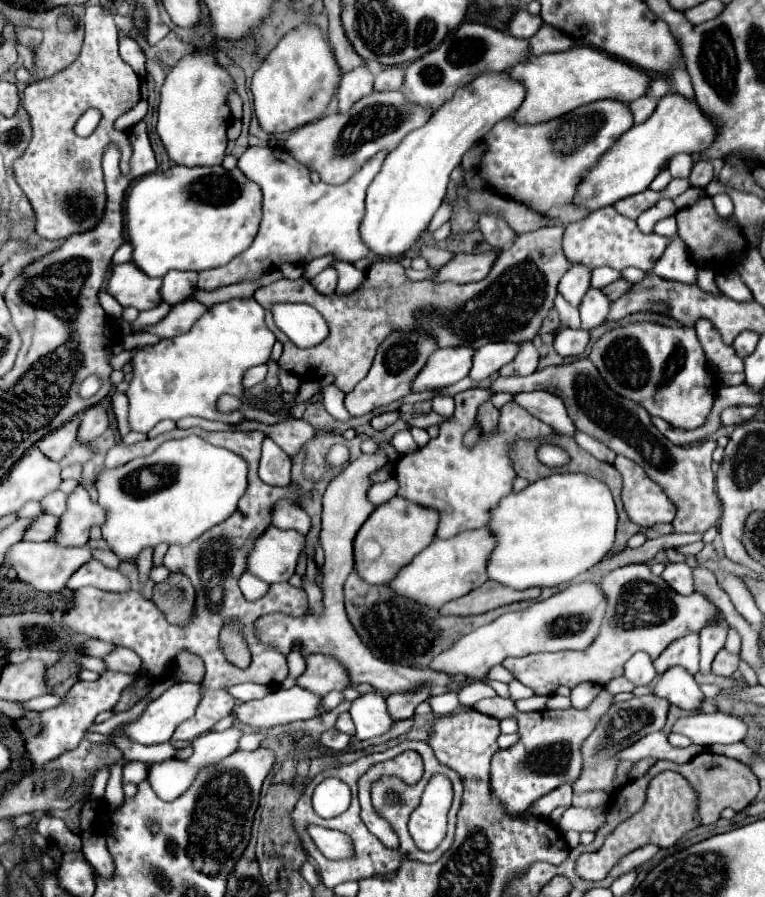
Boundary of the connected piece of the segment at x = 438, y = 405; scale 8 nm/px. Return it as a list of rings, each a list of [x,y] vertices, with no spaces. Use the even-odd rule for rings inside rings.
[[[436,395],[432,403],[436,413],[454,413],[454,399],[450,395]]]

